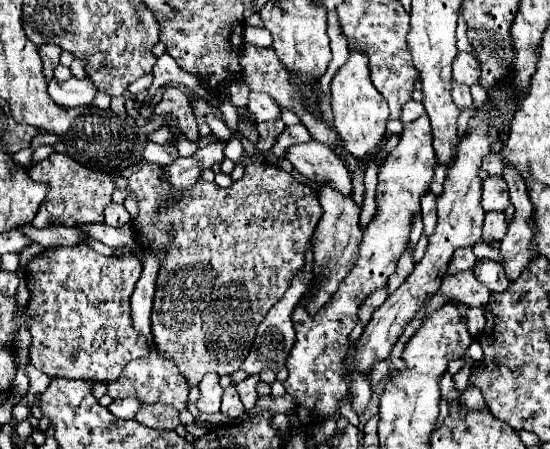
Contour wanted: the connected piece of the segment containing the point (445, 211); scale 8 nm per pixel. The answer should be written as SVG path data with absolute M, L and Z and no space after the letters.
M477 110L477 116L471 120L471 128L465 136L465 140L459 144L459 156L455 160L455 164L449 168L447 172L447 180L445 180L445 190L443 194L437 198L437 212L439 212L439 222L437 228L433 232L433 236L429 236L429 246L425 250L425 256L421 258L421 262L415 264L415 270L411 272L411 276L385 300L385 304L381 304L369 324L365 326L363 334L359 336L359 340L355 342L353 348L349 348L347 356L345 356L345 368L343 368L343 378L349 384L351 382L351 374L361 374L369 380L369 374L373 370L373 364L379 360L387 360L393 346L397 344L397 340L403 336L405 326L417 316L419 308L423 306L423 302L435 294L441 288L441 278L447 272L449 260L453 256L453 252L457 248L465 248L465 246L475 246L485 242L483 240L483 208L481 208L481 178L479 178L479 166L485 154L489 154L489 146L499 140L499 134L495 128L489 126L485 112Z

